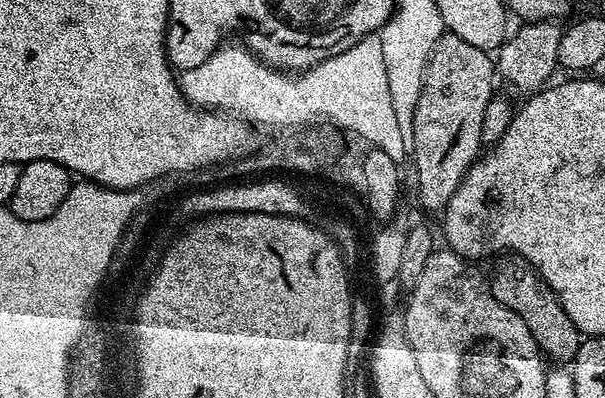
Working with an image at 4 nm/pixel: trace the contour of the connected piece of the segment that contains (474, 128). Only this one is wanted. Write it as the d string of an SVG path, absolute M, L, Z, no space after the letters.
M448 31L443 32L435 42L423 72L422 89L416 104L415 118L412 119L415 142L412 161L415 168L414 176L418 179L418 200L430 212L438 214L445 209L447 200L462 181L466 169L480 155L480 149L483 147L484 110L496 95L494 80L496 81L496 64L491 53L471 46L469 42L464 42L464 38Z

